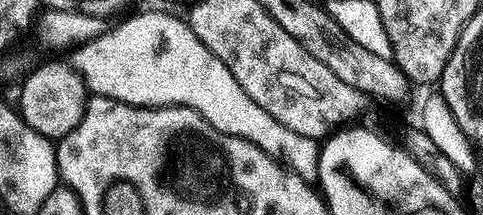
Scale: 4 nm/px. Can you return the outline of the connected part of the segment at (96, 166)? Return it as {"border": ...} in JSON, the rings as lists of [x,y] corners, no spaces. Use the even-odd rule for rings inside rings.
{"border":[[[89,96],[84,102],[84,114],[78,127],[74,127],[74,131],[59,138],[55,146],[56,171],[59,180],[71,190],[75,185],[90,185],[90,199],[100,199],[100,189],[104,189],[104,185],[108,185],[112,177],[132,177],[134,159],[140,159],[138,155],[134,155],[138,151],[136,147],[138,139],[142,137],[142,133],[138,131],[146,127],[150,119],[152,119],[152,107],[127,105],[125,101],[116,101],[112,97]]]}

